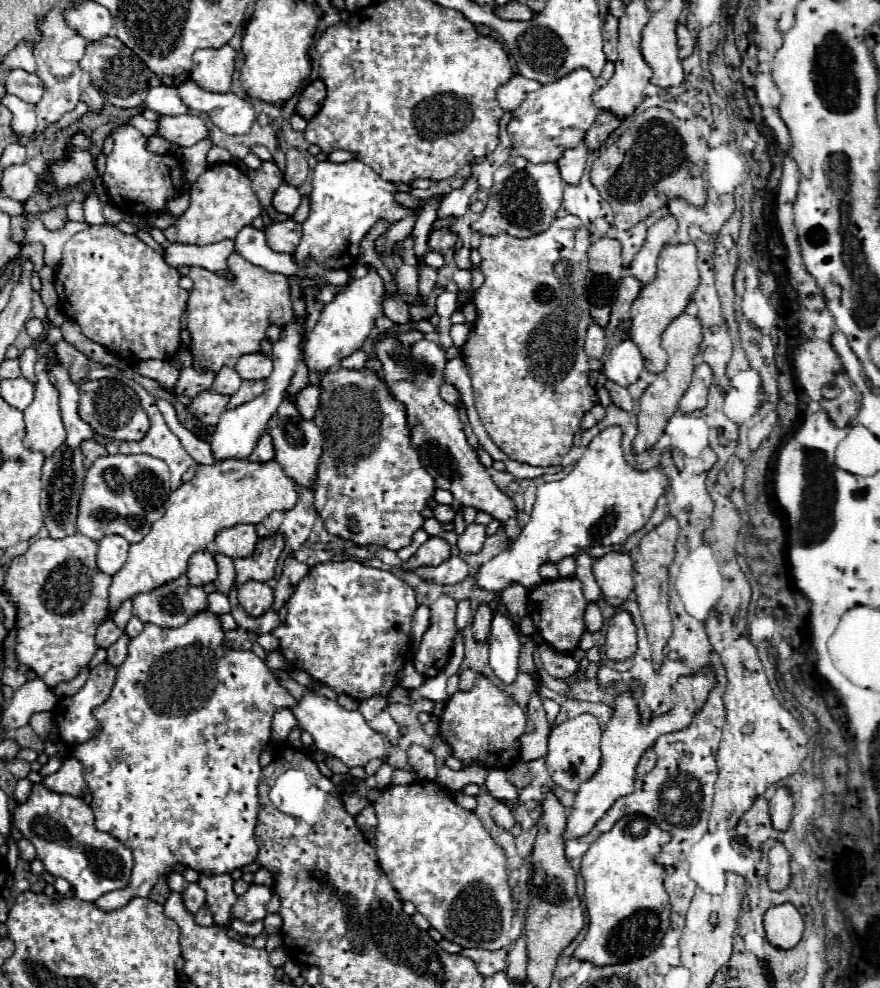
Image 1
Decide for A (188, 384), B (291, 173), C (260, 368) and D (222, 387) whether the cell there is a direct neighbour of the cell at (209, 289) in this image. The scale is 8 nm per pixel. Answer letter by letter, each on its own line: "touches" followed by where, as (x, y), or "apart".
A: touches (203, 370)
B: apart
C: touches (245, 354)
D: touches (225, 365)

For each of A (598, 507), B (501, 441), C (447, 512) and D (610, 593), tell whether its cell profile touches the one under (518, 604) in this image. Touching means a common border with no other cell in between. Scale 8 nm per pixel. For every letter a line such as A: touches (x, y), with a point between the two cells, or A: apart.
A: touches (515, 583)
B: apart
C: apart
D: apart

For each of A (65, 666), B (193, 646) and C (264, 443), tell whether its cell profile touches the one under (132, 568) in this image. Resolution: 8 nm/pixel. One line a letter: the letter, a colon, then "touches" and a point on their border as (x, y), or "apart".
A: touches (108, 596)
B: apart
C: touches (259, 461)

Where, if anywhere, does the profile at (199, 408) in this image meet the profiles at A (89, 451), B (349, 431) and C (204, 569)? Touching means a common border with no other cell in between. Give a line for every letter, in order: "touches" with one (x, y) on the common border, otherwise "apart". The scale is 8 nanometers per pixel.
A: apart
B: apart
C: apart

